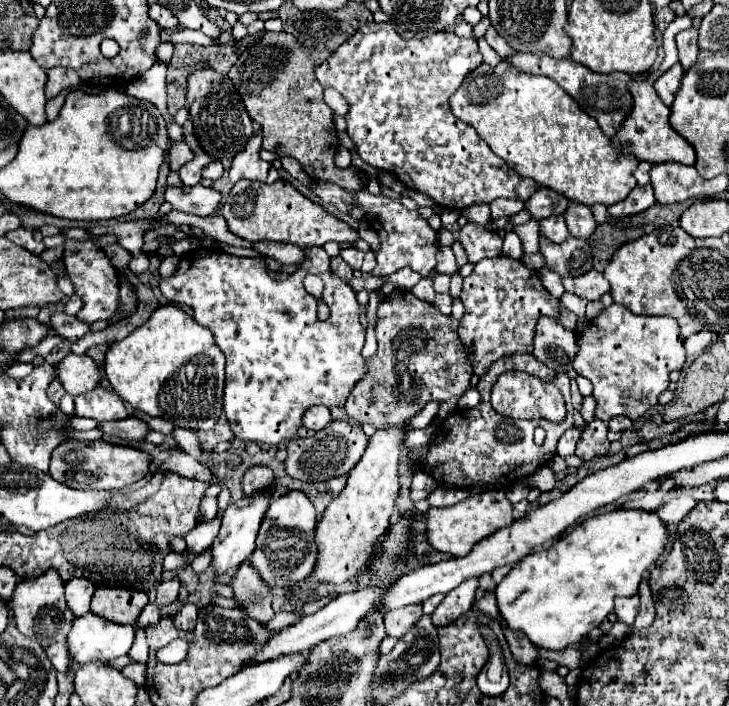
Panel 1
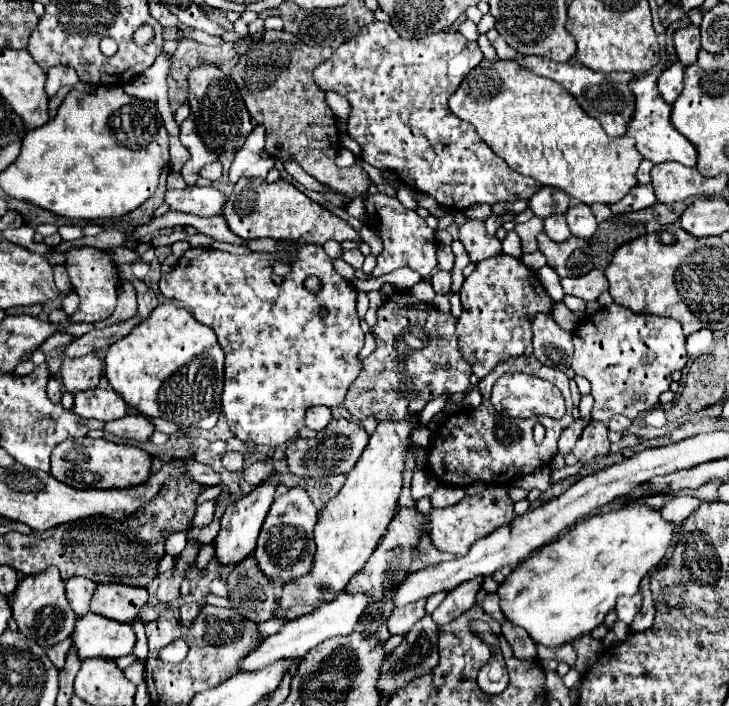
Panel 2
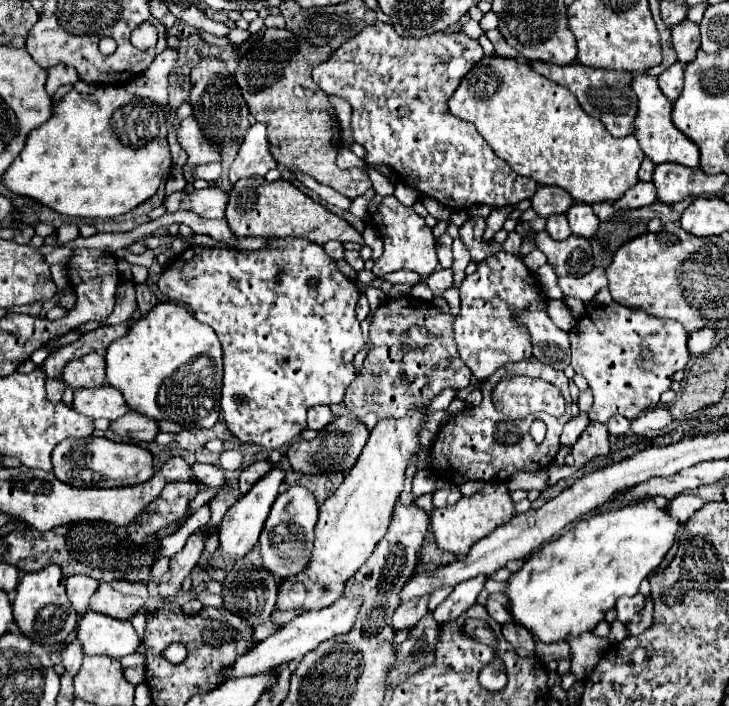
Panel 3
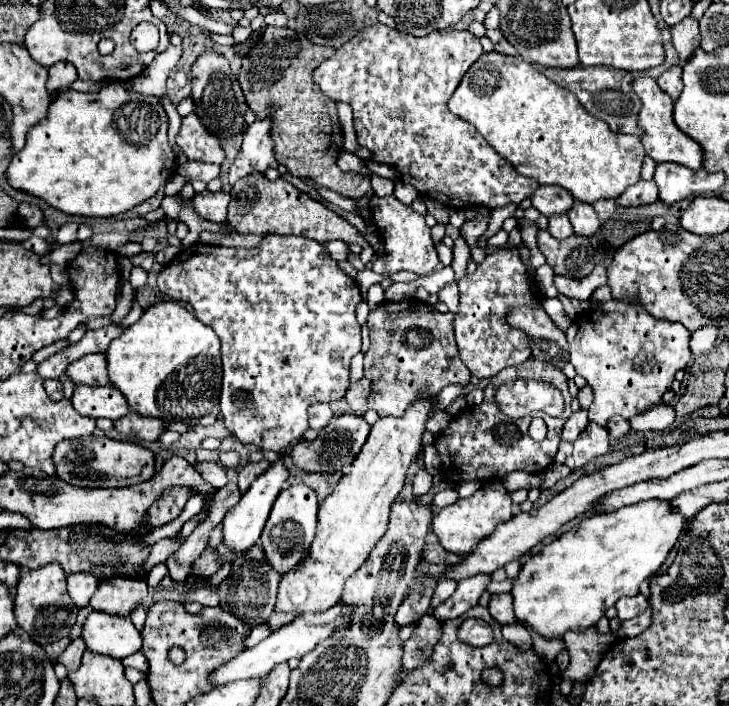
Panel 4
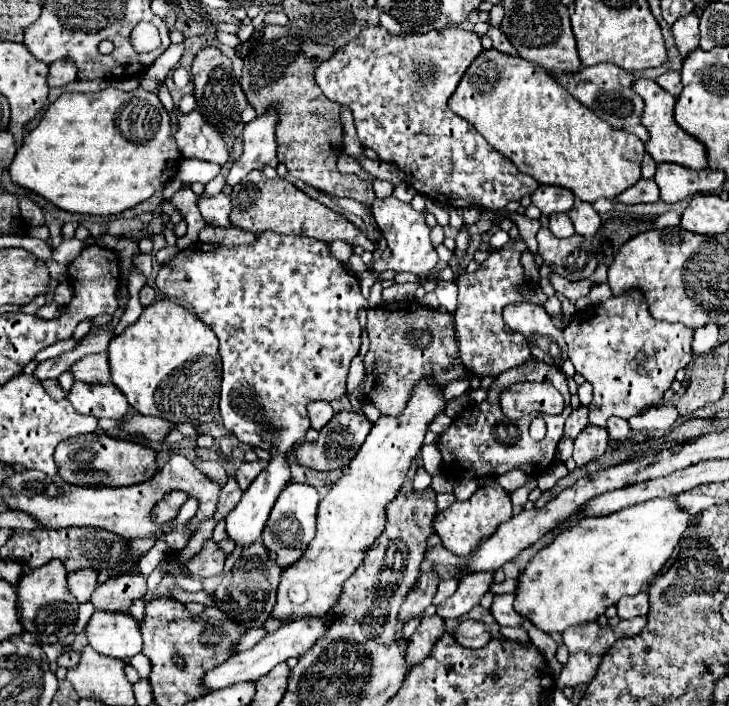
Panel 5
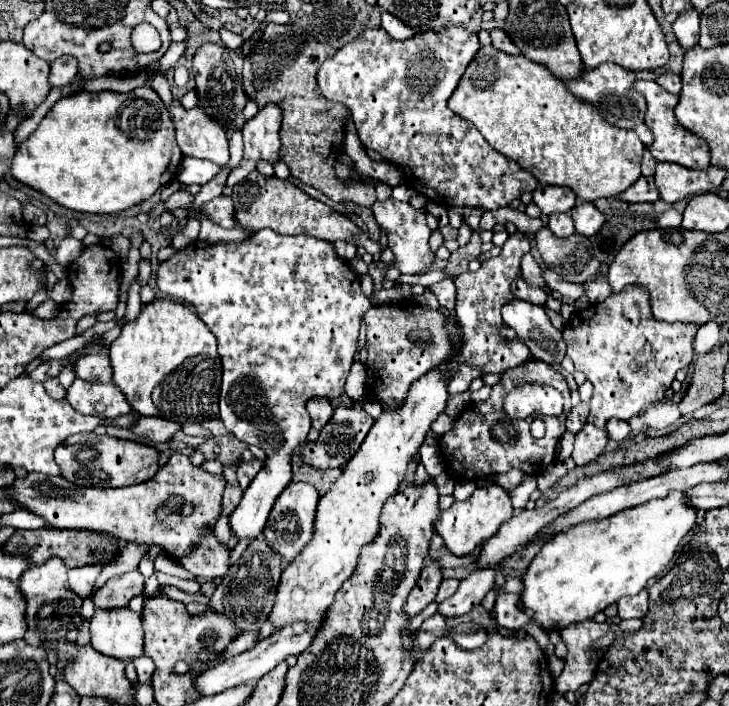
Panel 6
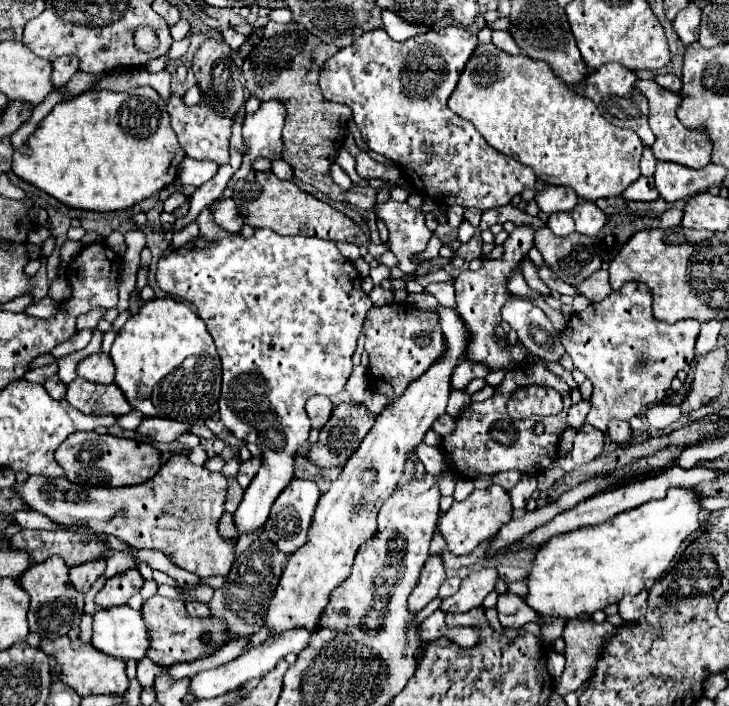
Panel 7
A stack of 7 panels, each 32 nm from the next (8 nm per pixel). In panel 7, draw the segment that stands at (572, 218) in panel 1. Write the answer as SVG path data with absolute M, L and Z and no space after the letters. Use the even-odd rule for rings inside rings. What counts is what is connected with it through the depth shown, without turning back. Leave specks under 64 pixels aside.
M582 200L576 204L576 208L572 208L570 214L576 222L576 232L586 234L586 236L596 236L606 224L606 214L594 202Z

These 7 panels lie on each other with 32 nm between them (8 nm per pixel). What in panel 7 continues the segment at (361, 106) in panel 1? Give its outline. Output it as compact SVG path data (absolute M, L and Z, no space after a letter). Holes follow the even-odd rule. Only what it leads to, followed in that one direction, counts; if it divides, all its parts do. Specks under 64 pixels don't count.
M448 26L440 32L430 30L422 36L414 36L404 42L392 40L382 28L370 30L324 62L324 66L320 68L318 84L326 100L342 102L352 108L352 118L356 126L360 126L360 134L366 146L396 162L404 170L408 182L416 192L428 196L444 208L458 204L464 208L474 206L484 212L506 206L514 196L522 194L522 190L534 188L536 176L532 168L522 166L510 156L504 156L498 150L494 150L470 122L456 116L446 106L476 46L476 34L468 32L462 26Z

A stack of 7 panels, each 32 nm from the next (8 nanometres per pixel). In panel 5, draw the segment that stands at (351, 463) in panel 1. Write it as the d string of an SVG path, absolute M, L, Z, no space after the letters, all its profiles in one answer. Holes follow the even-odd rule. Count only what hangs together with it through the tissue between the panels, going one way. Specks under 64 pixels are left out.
M342 410L320 430L320 436L316 442L302 442L296 448L296 452L294 452L296 462L304 468L310 468L310 470L340 470L352 462L352 458L356 456L356 452L364 444L370 428L372 426L364 414Z

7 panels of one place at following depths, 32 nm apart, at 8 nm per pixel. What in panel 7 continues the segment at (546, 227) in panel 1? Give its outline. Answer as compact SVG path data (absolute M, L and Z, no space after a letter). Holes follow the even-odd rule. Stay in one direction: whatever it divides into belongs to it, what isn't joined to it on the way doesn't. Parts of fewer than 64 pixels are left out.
M556 212L556 214L552 214L550 218L548 218L548 224L546 224L556 236L568 236L568 234L572 234L574 232L574 220L572 220L572 216L570 214L560 214L560 212Z

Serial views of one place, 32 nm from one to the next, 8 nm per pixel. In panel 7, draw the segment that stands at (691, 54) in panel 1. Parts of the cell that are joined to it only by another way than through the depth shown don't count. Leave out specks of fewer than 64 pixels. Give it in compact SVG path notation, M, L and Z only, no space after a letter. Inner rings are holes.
M690 2L688 8L684 8L676 20L674 20L674 30L678 38L682 40L684 46L690 46L698 40L698 30L700 30L700 8Z

